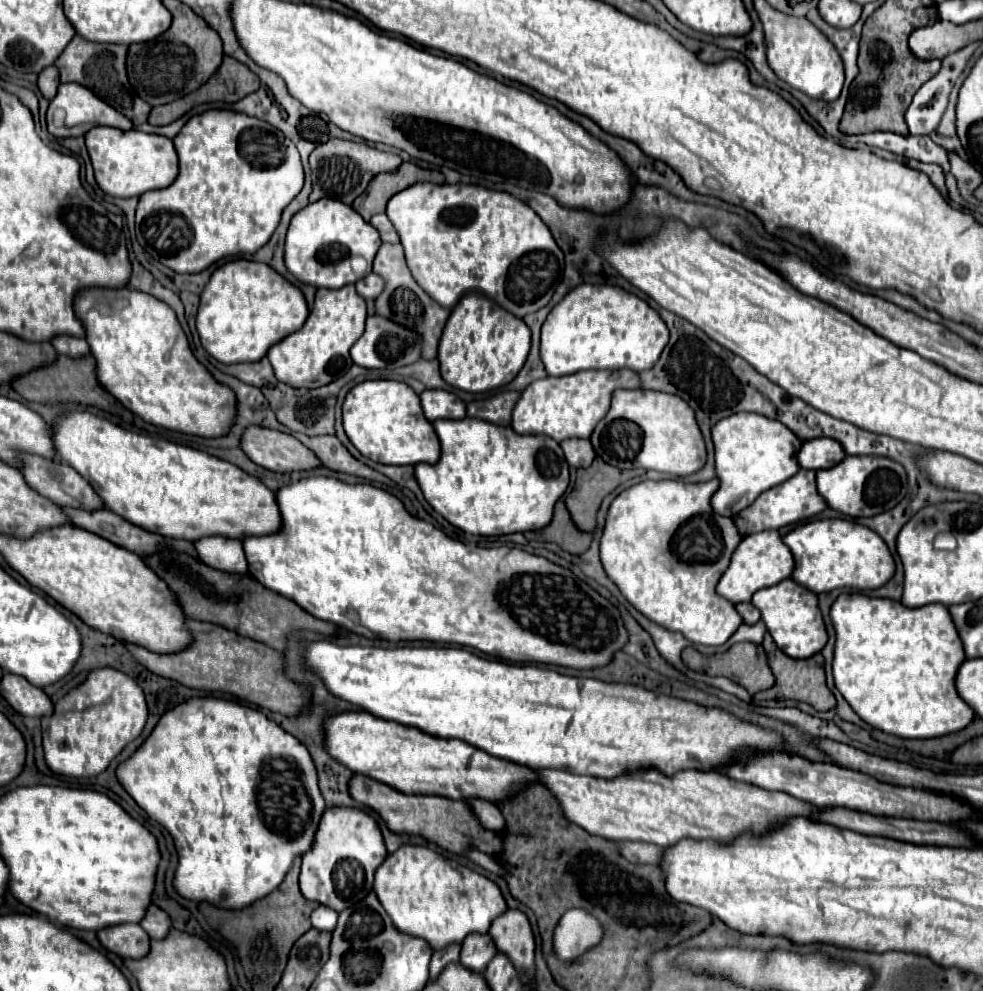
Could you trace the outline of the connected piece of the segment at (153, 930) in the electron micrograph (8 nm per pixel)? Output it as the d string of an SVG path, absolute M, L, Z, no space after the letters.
M149 905L145 917L140 924L151 939L161 939L163 935L169 933L171 921L169 921L169 915L163 909L159 909L157 905Z

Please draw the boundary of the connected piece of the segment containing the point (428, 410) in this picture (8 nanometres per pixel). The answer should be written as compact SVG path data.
M425 389L421 393L421 407L429 421L465 417L465 403L455 393L443 389Z

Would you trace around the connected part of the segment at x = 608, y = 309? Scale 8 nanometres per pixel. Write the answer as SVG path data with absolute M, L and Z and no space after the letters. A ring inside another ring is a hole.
M577 285L547 315L541 327L543 365L551 377L577 373L583 369L651 369L669 331L655 309L643 299L613 285Z

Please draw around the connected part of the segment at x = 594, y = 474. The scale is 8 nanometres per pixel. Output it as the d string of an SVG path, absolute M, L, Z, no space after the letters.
M599 457L591 467L579 469L573 491L565 497L565 505L579 531L595 527L595 515L605 495L621 483L621 471L603 463Z

